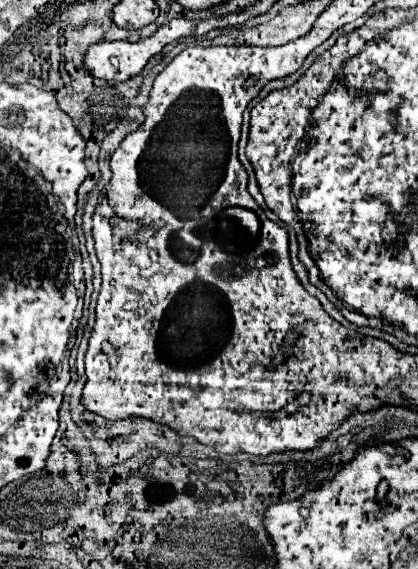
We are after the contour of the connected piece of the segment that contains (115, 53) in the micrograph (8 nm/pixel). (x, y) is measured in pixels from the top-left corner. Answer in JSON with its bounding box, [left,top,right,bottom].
[85,18,195,80]

